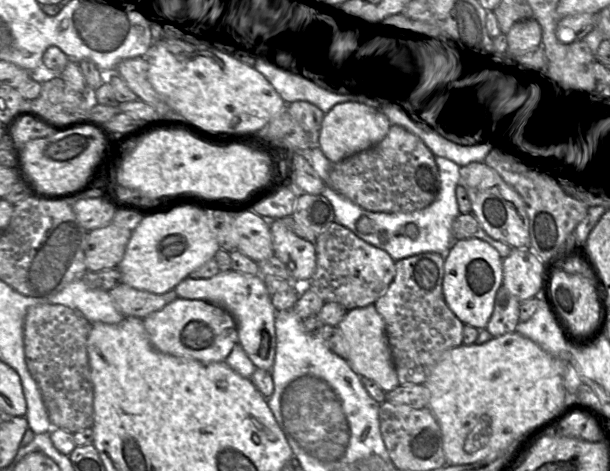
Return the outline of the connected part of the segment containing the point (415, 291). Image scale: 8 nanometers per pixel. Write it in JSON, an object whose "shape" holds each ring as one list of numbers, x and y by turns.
{"shape":[[434,252,420,253,395,263,396,275,386,293,374,306,382,316,399,385,424,384,441,356,462,342,463,323,447,306,442,292,444,255]]}

